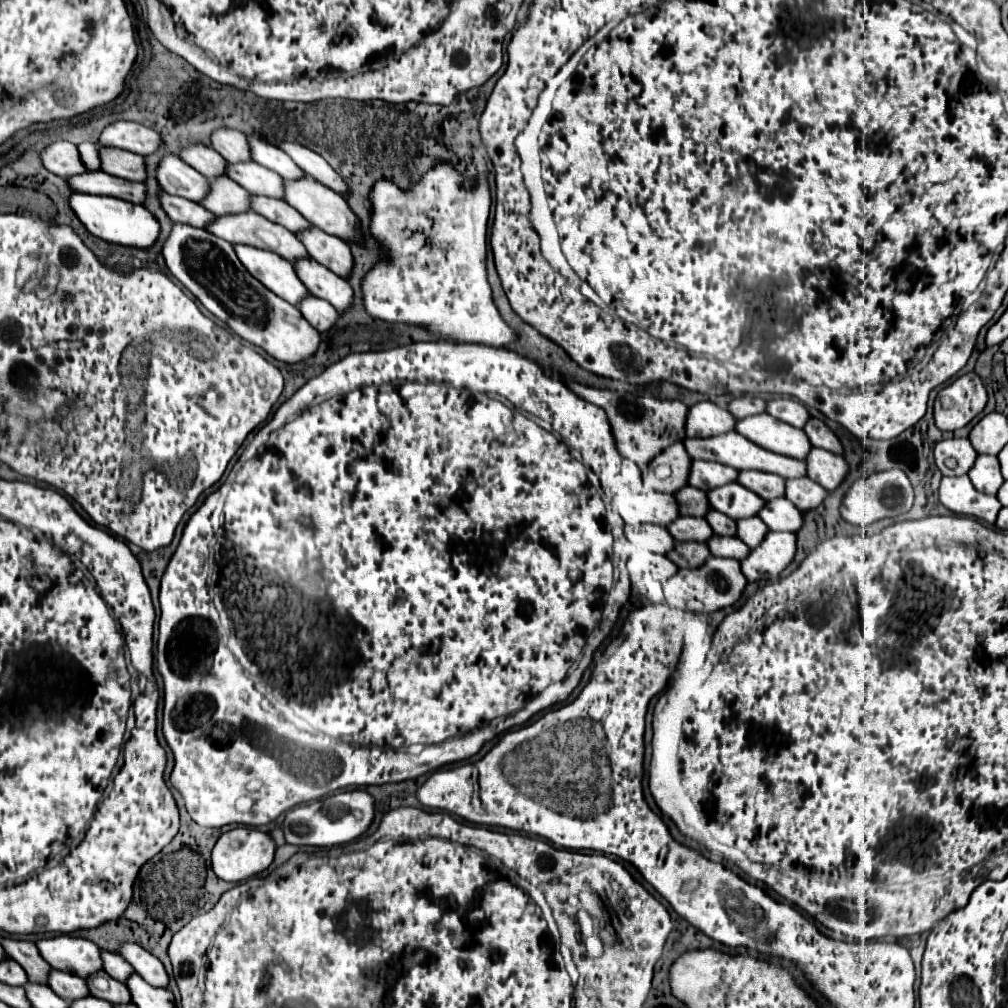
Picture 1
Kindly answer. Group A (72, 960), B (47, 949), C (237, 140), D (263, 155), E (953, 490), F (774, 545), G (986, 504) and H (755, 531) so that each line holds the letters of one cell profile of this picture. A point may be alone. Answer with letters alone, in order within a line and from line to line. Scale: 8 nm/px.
A B
C
D
E G
F
H

